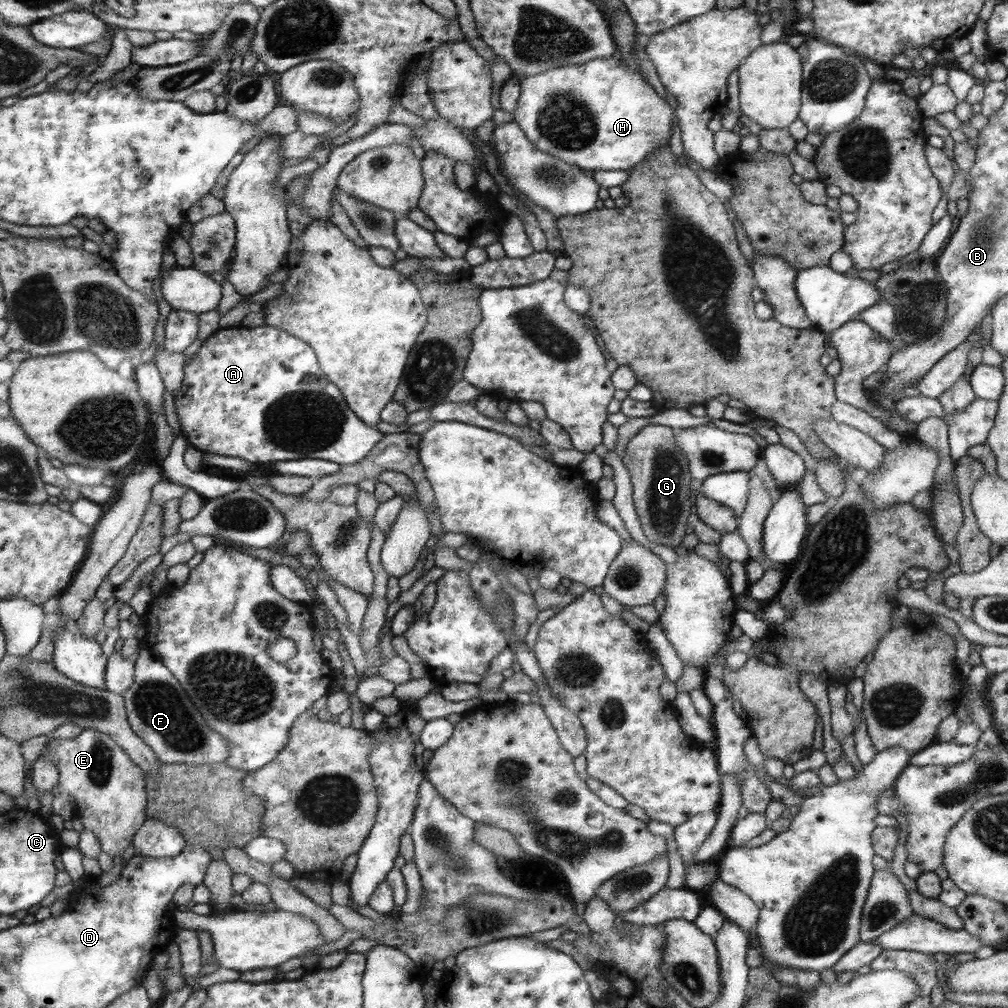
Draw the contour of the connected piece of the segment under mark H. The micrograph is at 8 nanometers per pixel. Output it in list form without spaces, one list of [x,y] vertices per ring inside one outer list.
[[[617,56],[601,57],[583,64],[560,66],[536,74],[517,78],[520,95],[512,121],[526,134],[535,148],[557,159],[579,167],[583,172],[595,170],[623,170],[637,166],[651,158],[669,138],[671,108],[655,94],[649,84],[641,80],[633,70],[622,65]]]

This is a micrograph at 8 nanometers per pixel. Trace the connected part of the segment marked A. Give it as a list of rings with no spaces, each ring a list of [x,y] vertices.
[[[271,326],[255,327],[229,327],[219,328],[213,334],[202,340],[197,351],[192,354],[183,365],[183,379],[178,391],[172,396],[175,403],[175,412],[179,421],[180,434],[193,448],[203,452],[210,452],[219,456],[229,456],[246,460],[247,462],[263,464],[264,462],[290,461],[302,458],[318,458],[329,462],[339,463],[341,466],[349,463],[359,462],[365,458],[370,450],[382,440],[384,435],[375,427],[364,423],[353,411],[347,407],[341,391],[334,383],[330,383],[322,369],[318,365],[317,355],[314,349],[302,339]]]

